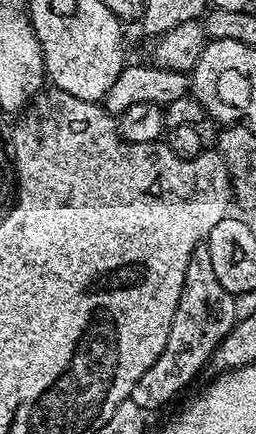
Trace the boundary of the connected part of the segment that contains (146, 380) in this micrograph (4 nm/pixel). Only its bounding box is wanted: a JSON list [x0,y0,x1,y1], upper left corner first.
[129,244,237,412]

